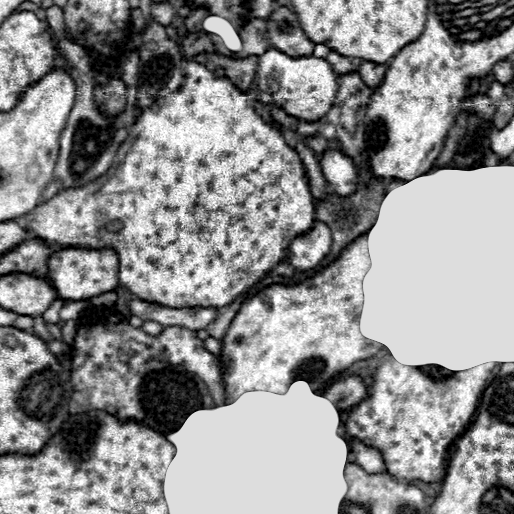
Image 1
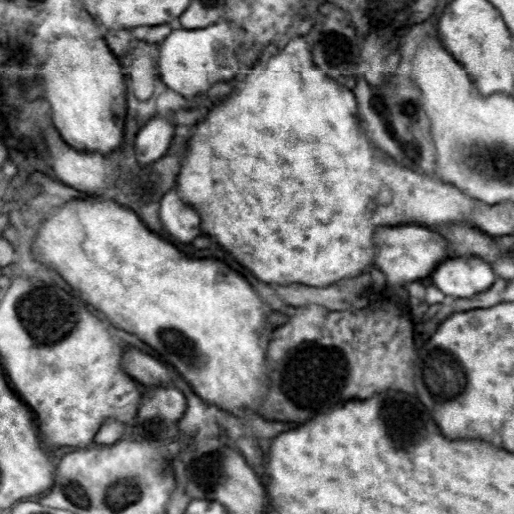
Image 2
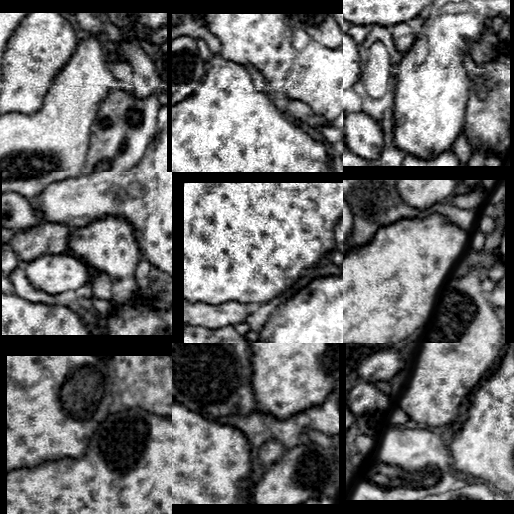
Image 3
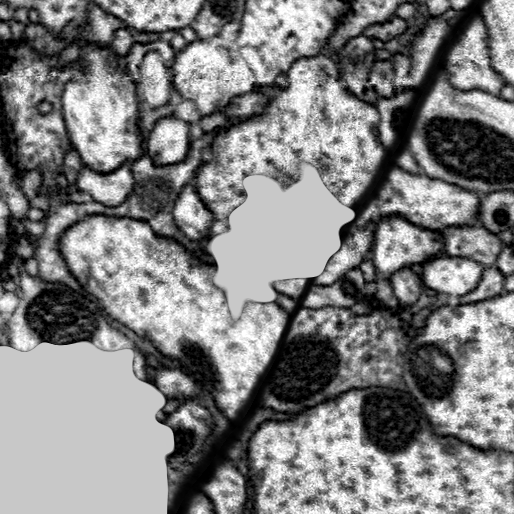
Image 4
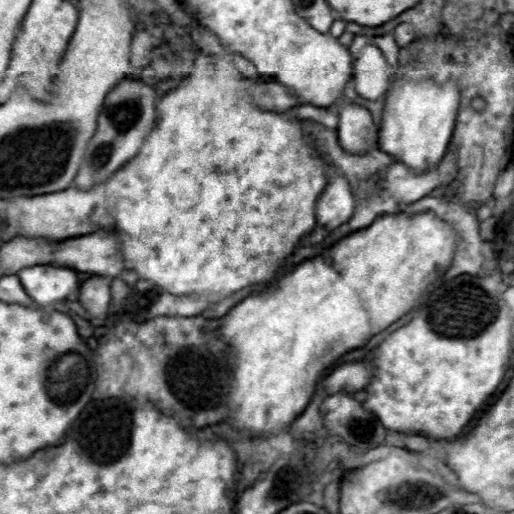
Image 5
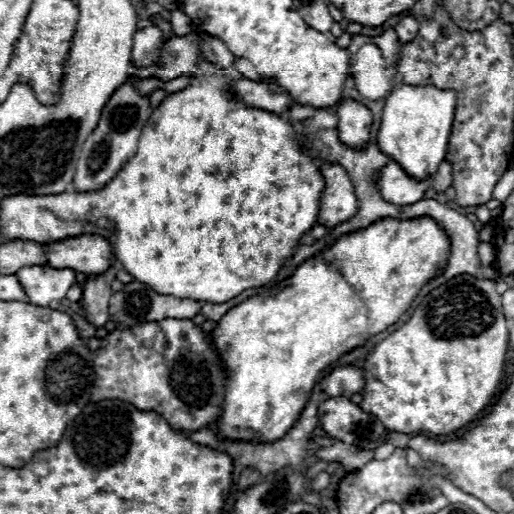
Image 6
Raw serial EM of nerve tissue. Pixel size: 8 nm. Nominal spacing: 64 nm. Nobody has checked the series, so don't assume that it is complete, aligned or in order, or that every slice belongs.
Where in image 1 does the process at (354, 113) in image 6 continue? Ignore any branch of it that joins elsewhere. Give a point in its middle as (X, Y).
(341, 175)

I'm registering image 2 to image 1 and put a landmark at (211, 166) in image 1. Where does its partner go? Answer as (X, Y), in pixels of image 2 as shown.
(279, 141)

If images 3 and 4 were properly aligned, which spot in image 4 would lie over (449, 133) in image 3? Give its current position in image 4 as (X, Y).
(80, 140)

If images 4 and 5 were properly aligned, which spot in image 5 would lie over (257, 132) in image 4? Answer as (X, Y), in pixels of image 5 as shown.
(273, 122)

